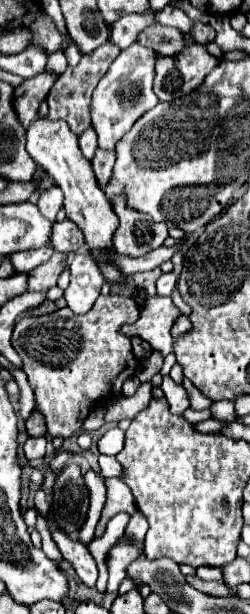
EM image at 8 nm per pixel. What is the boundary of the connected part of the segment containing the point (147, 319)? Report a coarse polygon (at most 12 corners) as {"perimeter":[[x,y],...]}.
{"perimeter":[[147,298],[123,334],[141,336],[167,356],[181,310],[171,298]]}

